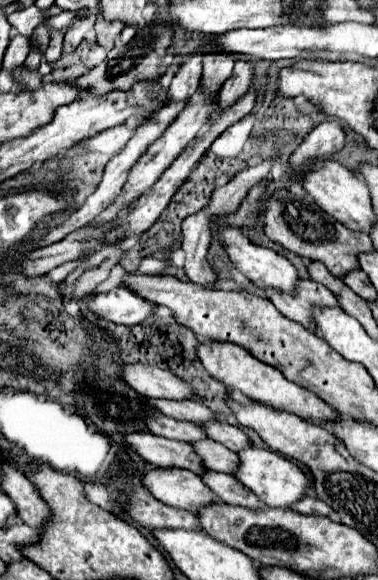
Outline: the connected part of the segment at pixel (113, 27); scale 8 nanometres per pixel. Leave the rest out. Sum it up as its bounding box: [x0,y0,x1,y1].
[94,18,124,52]

